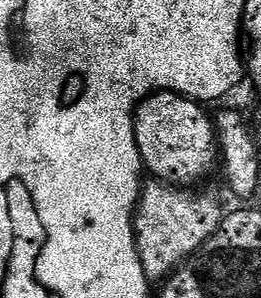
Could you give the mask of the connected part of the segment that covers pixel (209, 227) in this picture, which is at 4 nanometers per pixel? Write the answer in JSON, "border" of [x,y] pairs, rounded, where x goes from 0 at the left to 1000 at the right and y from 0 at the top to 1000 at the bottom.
{"border":[[[579,604],[544,628],[533,688],[517,695],[517,815],[540,859],[540,886],[556,899],[556,926],[571,940],[636,940],[805,799],[839,775],[839,752],[862,728],[862,705],[808,651],[743,651],[743,634],[690,631],[667,617]]]}

